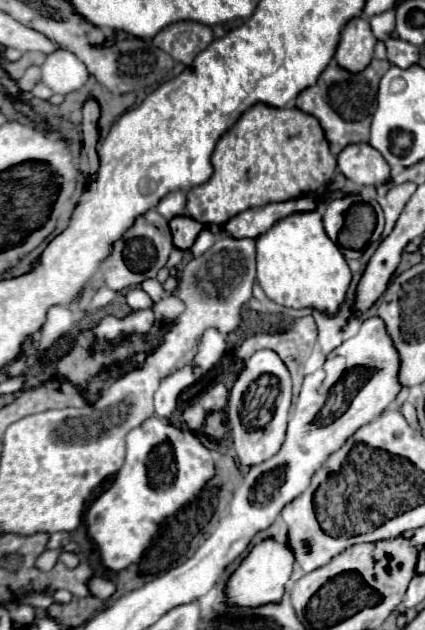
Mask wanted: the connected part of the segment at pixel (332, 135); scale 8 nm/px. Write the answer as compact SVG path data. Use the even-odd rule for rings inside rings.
M372 59L370 65L364 71L352 73L344 67L340 67L336 61L332 61L318 81L304 89L296 97L296 109L300 109L306 115L312 115L320 121L320 127L330 143L330 153L338 155L346 145L350 143L368 143L370 137L370 121L376 111L376 95L382 75L390 69L390 61Z

